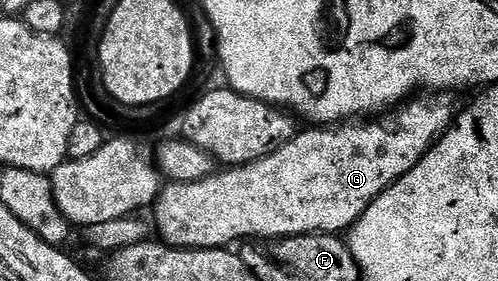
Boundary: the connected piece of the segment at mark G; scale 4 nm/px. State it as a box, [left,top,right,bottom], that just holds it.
[151,93,455,251]

